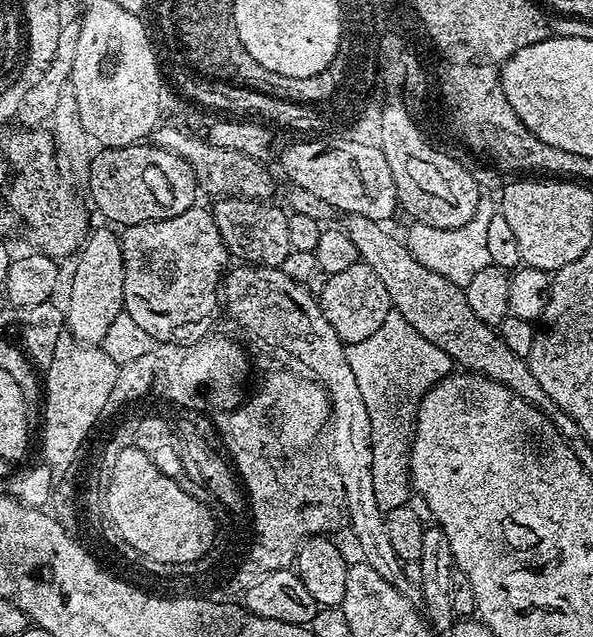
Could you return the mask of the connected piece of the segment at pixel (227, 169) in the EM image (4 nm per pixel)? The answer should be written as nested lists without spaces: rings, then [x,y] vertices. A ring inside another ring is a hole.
[[[163,122],[154,128],[152,132],[153,146],[160,149],[168,149],[172,153],[179,155],[192,169],[192,173],[198,182],[199,192],[206,191],[213,197],[234,197],[244,199],[261,199],[263,201],[271,198],[274,191],[274,179],[266,172],[265,162],[259,161],[250,155],[245,155],[242,151],[234,151],[232,148],[217,148],[207,142],[205,138],[197,139],[194,135],[189,135],[186,131],[181,131],[172,124]]]

